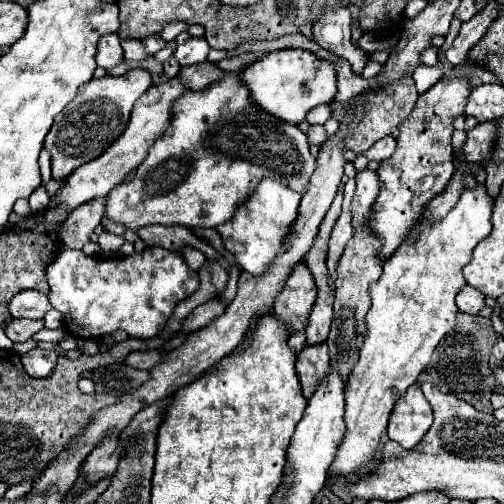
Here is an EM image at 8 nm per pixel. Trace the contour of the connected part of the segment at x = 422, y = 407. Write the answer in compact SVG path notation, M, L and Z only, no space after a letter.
M419 385L409 387L405 395L395 403L389 419L389 439L397 441L405 449L413 449L433 423L433 411Z

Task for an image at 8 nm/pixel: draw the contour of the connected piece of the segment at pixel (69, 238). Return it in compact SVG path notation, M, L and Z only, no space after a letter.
M95 199L93 203L85 203L85 205L73 209L73 211L69 213L67 221L63 221L63 223L59 225L59 229L57 229L57 237L59 237L61 245L63 245L65 249L83 249L83 245L89 241L93 229L101 223L101 219L103 219L101 211L103 211L103 209L105 209L105 199Z

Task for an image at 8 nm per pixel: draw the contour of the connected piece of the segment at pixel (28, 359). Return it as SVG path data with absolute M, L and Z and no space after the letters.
M39 347L21 357L21 363L23 363L25 371L31 377L47 377L47 375L51 375L51 371L55 367L55 361L57 361L55 351L43 351Z

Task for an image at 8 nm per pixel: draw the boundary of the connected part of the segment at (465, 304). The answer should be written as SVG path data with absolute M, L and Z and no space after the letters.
M465 285L459 293L457 293L457 307L463 313L469 315L477 315L483 307L485 307L485 295L481 295L481 291L477 291L475 287Z

